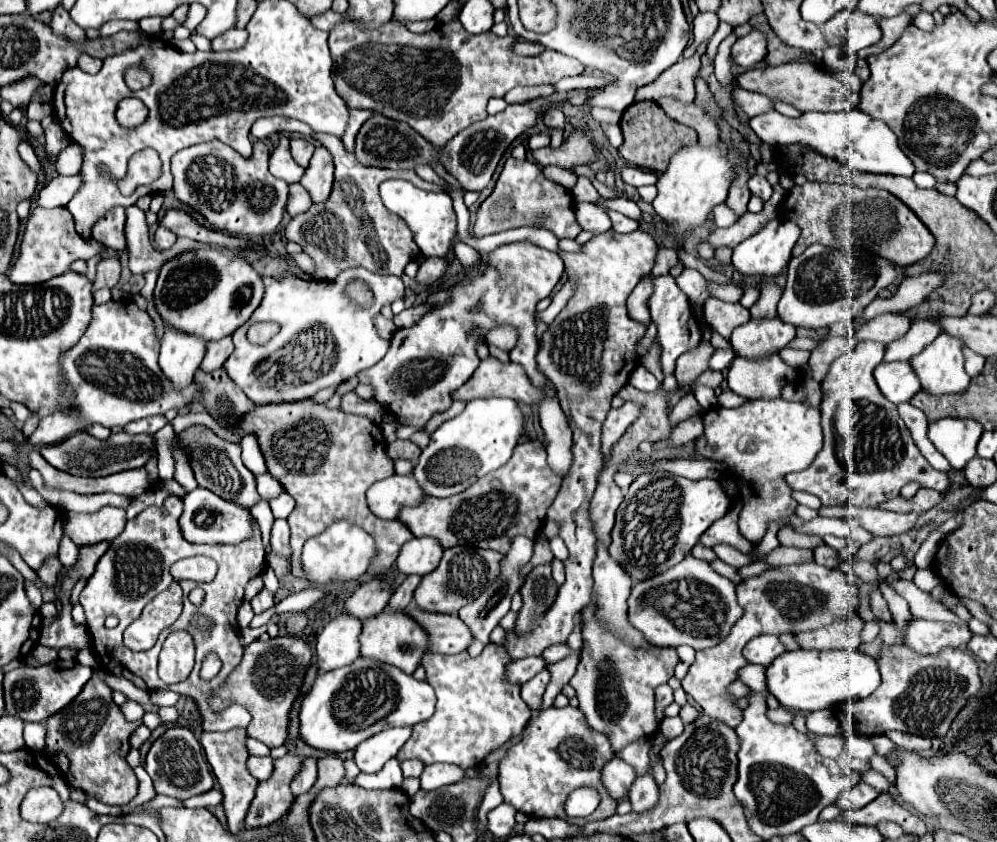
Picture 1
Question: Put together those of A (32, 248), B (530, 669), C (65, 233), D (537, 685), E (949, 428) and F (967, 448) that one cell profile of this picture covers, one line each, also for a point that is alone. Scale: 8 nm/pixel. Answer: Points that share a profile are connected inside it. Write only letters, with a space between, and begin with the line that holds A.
A C
B
D
E F

